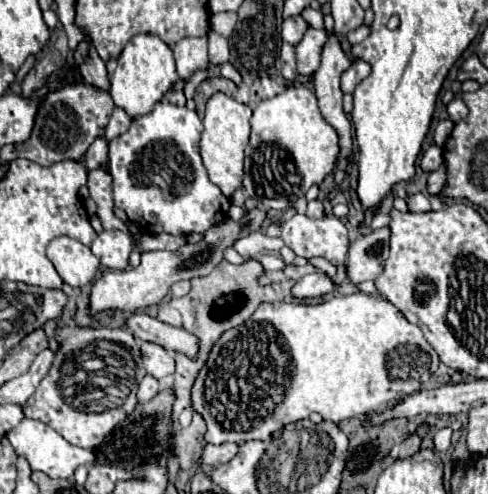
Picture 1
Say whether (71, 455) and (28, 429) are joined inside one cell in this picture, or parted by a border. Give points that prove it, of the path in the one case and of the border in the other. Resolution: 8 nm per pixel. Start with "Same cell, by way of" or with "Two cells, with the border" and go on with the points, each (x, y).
Same cell, by way of (48, 445)

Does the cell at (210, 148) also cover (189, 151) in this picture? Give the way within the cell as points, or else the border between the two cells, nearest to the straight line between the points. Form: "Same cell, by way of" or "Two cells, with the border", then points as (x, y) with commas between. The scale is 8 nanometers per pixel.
Two cells, with the border (202, 120), (204, 130), (199, 142), (199, 152), (203, 166), (207, 169), (209, 180), (213, 184), (217, 184), (221, 192), (230, 199)

